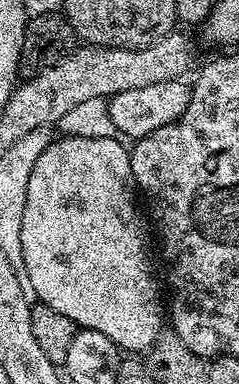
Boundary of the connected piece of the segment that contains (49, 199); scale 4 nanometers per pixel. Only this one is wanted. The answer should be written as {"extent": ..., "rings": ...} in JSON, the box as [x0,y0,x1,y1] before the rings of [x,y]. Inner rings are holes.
{"extent":[21,135,166,353],"rings":[[[65,135],[42,153],[30,175],[26,194],[21,233],[25,259],[22,271],[31,294],[36,294],[35,298],[50,309],[58,309],[58,313],[70,317],[77,328],[89,327],[106,333],[121,352],[144,353],[162,334],[160,326],[166,323],[166,307],[160,304],[160,283],[148,252],[150,231],[142,211],[140,216],[136,208],[130,151],[120,142],[119,138]]]}

